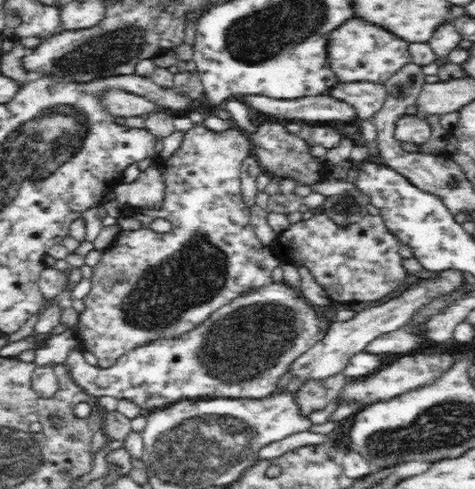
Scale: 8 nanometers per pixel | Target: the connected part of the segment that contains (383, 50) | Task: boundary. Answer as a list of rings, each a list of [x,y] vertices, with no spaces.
[[[355,17],[331,33],[329,61],[332,69],[338,74],[339,83],[374,82],[382,84],[400,72],[400,68],[404,68],[404,65],[408,66],[414,62],[408,48],[410,44],[406,40],[388,31],[382,25]]]

